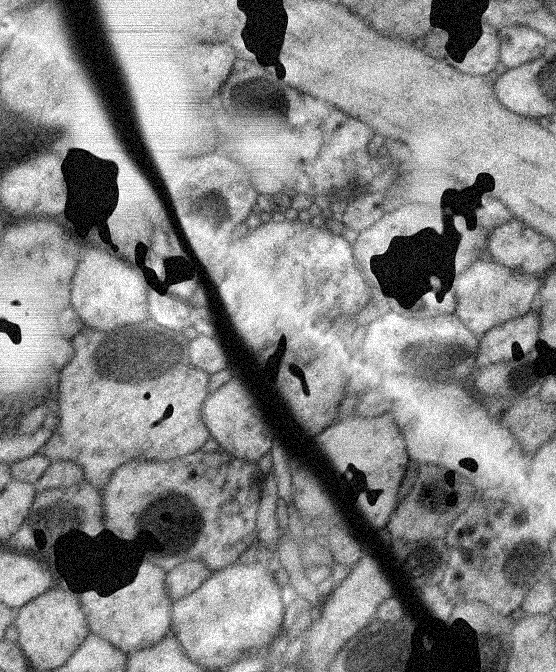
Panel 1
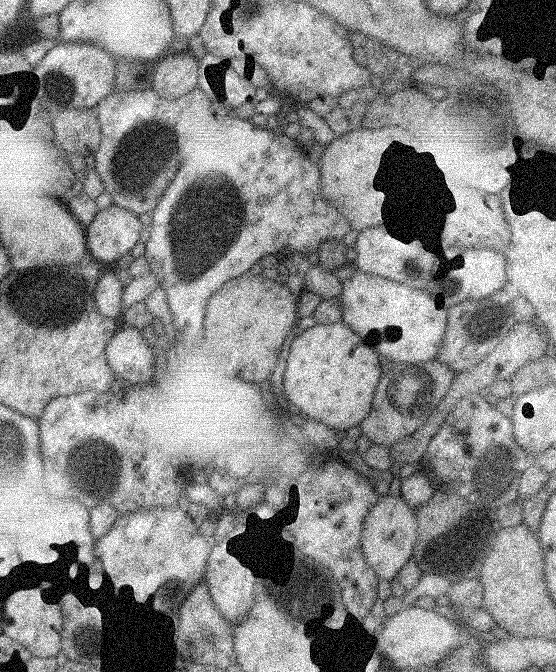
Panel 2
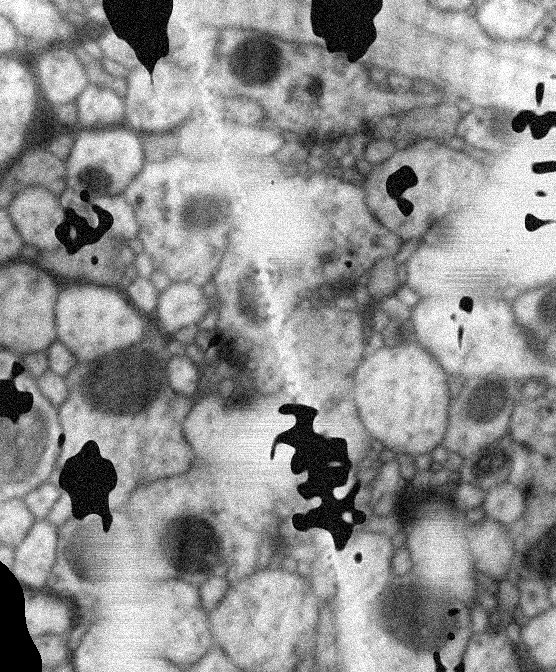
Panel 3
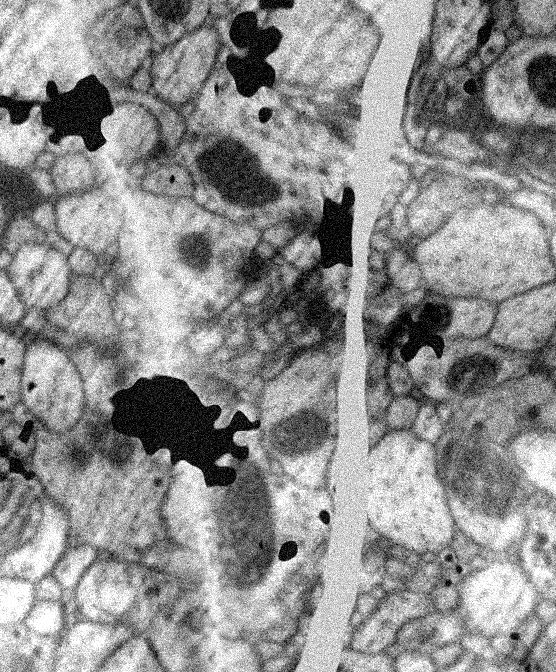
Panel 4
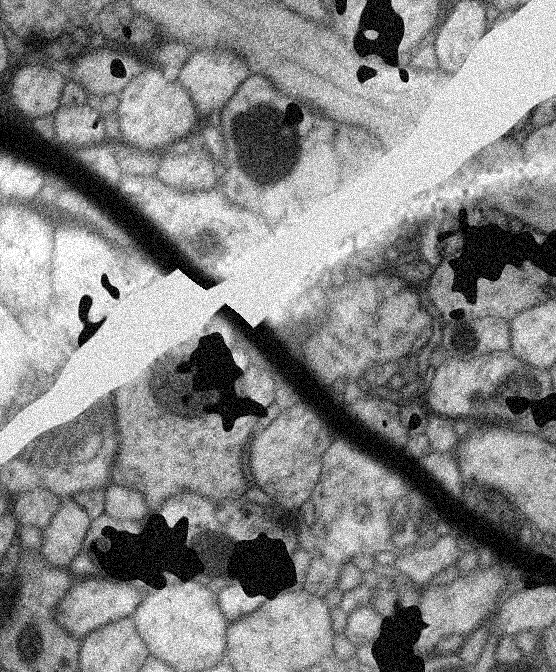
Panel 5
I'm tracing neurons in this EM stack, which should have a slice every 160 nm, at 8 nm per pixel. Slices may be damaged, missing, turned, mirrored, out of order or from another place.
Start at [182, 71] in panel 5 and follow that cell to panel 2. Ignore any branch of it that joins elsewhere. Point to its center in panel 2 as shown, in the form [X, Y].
[188, 0]

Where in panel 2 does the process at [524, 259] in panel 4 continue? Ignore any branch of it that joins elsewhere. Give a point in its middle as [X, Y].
[367, 174]

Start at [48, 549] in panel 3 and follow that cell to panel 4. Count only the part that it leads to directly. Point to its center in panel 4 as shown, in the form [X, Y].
[6, 601]

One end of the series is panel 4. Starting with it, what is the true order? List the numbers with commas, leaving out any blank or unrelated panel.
4, 5, 1, 3, 2

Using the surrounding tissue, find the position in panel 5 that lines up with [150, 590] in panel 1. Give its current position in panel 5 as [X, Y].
[202, 618]

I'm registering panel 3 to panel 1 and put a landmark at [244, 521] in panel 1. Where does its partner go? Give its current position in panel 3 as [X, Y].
[253, 525]

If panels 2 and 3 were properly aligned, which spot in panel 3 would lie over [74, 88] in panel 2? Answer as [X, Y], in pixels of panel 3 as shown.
[104, 181]

